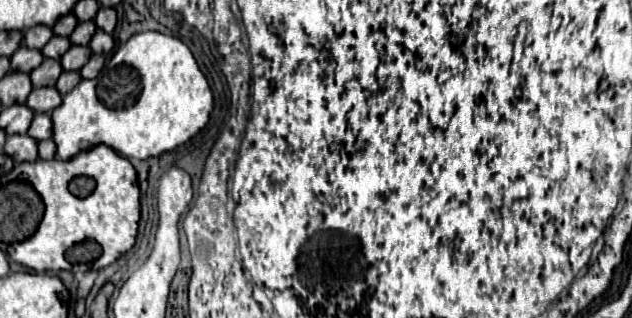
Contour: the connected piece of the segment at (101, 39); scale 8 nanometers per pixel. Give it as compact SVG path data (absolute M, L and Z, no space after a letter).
M95 31L91 43L89 43L89 49L93 53L109 53L113 49L113 37L105 31Z

